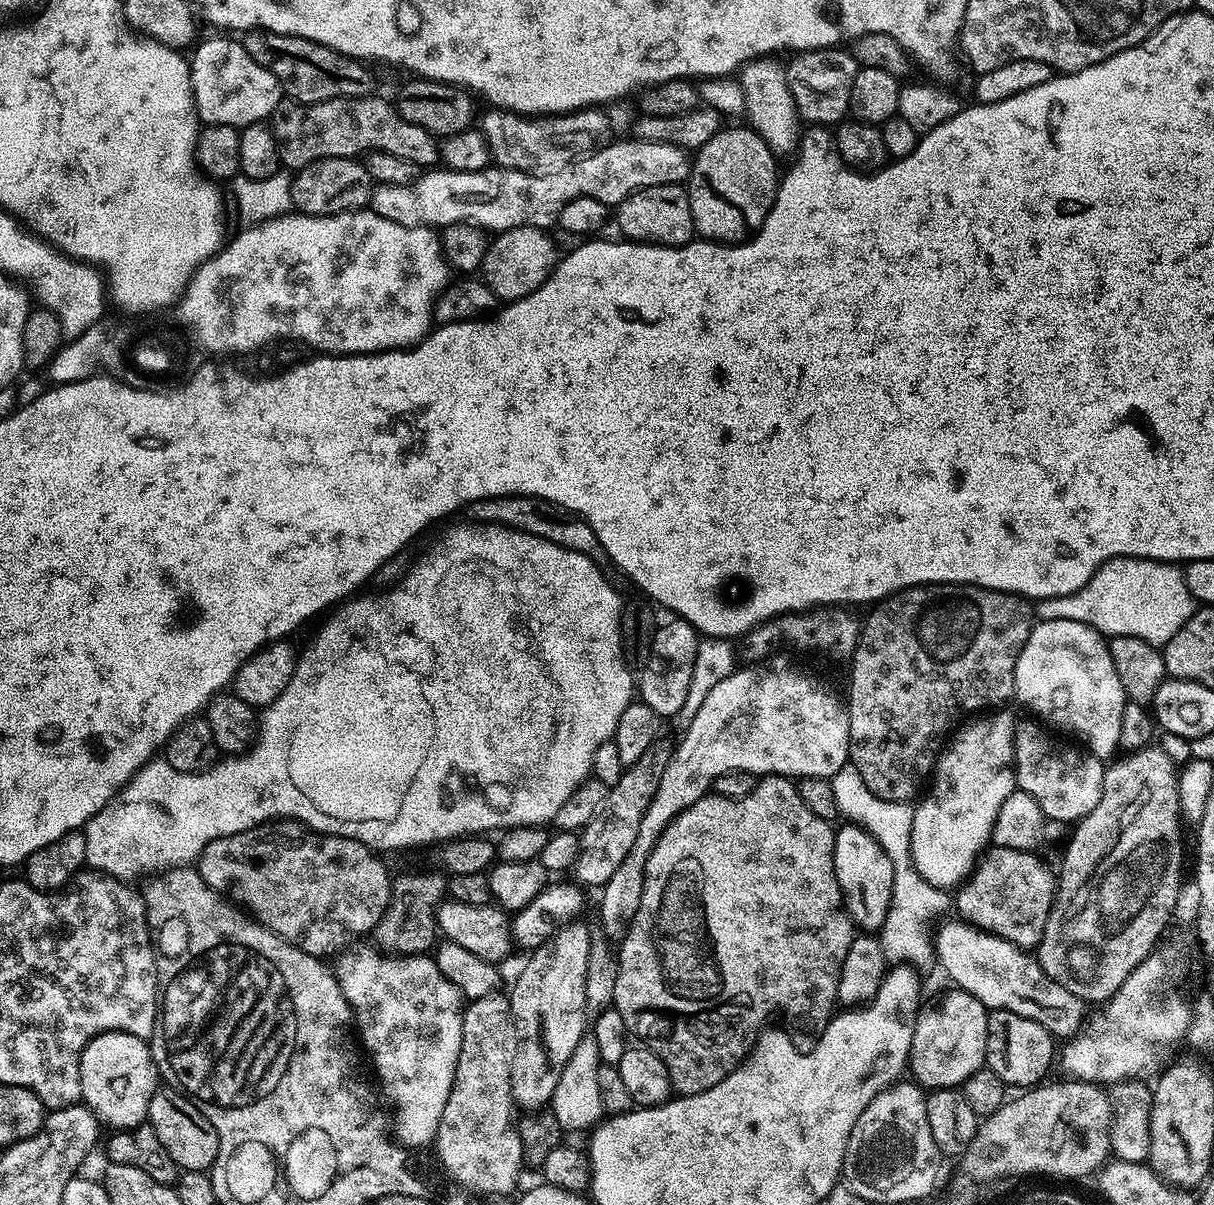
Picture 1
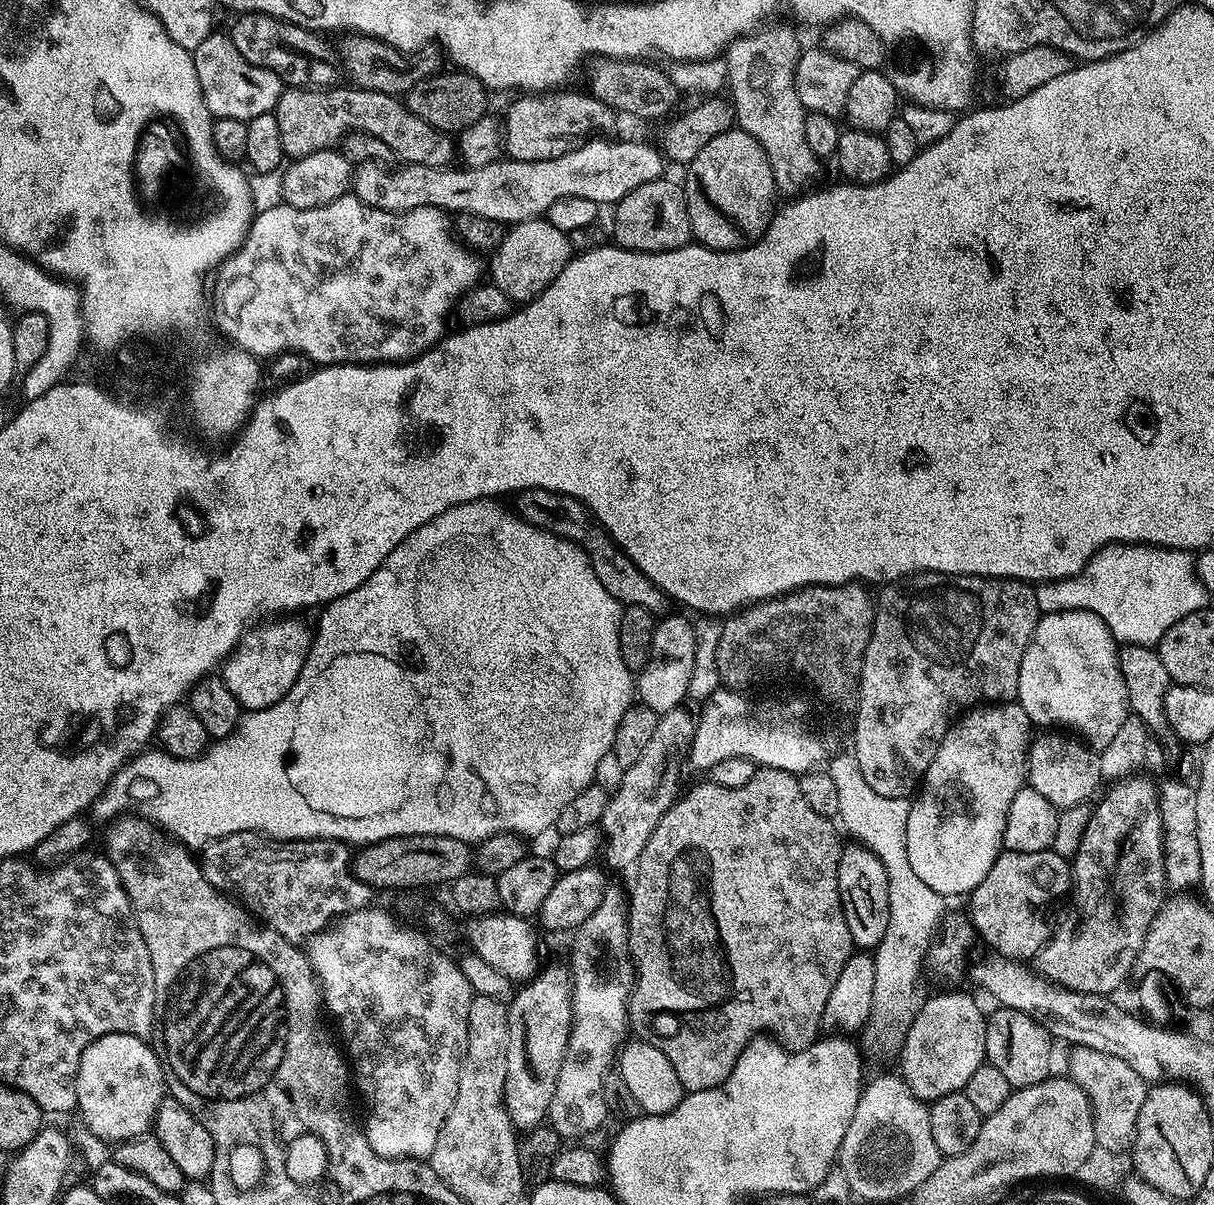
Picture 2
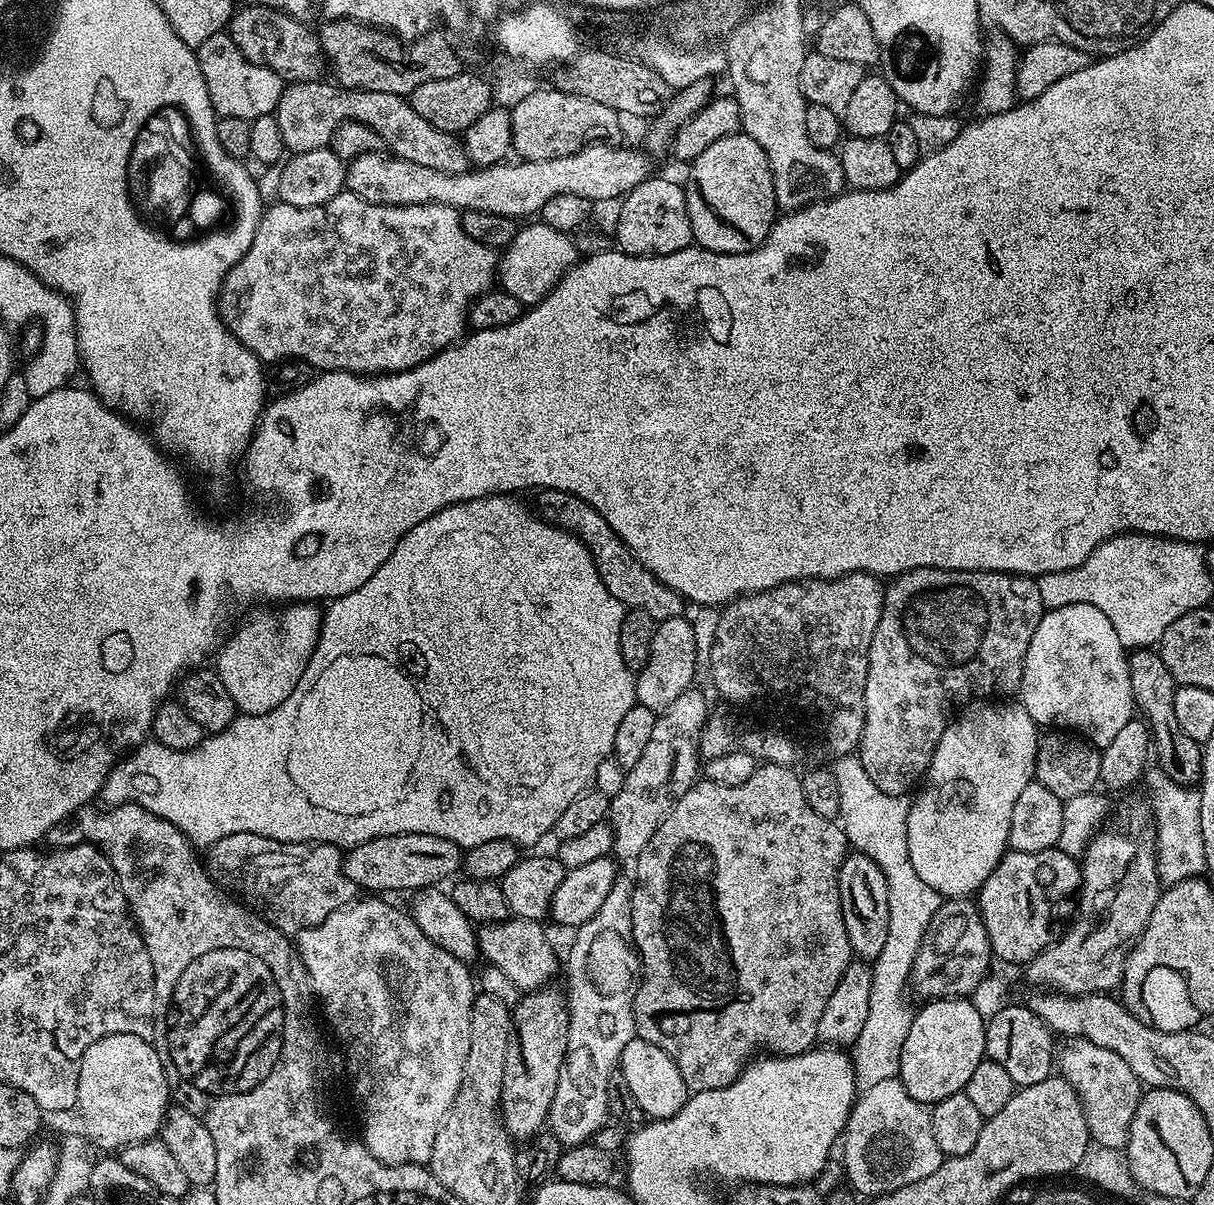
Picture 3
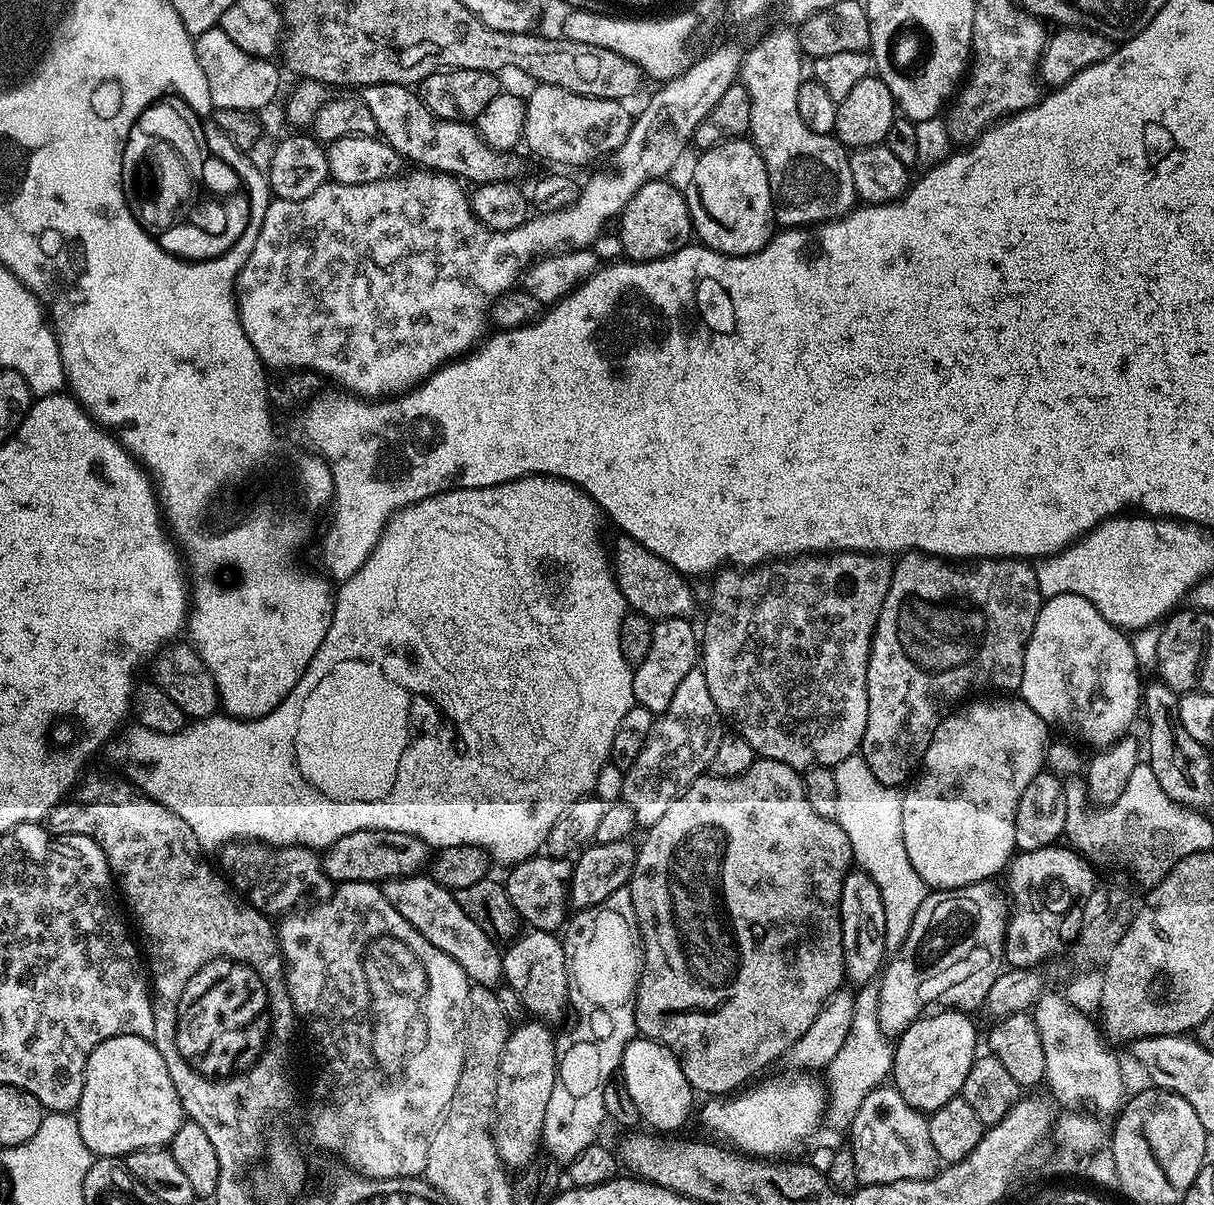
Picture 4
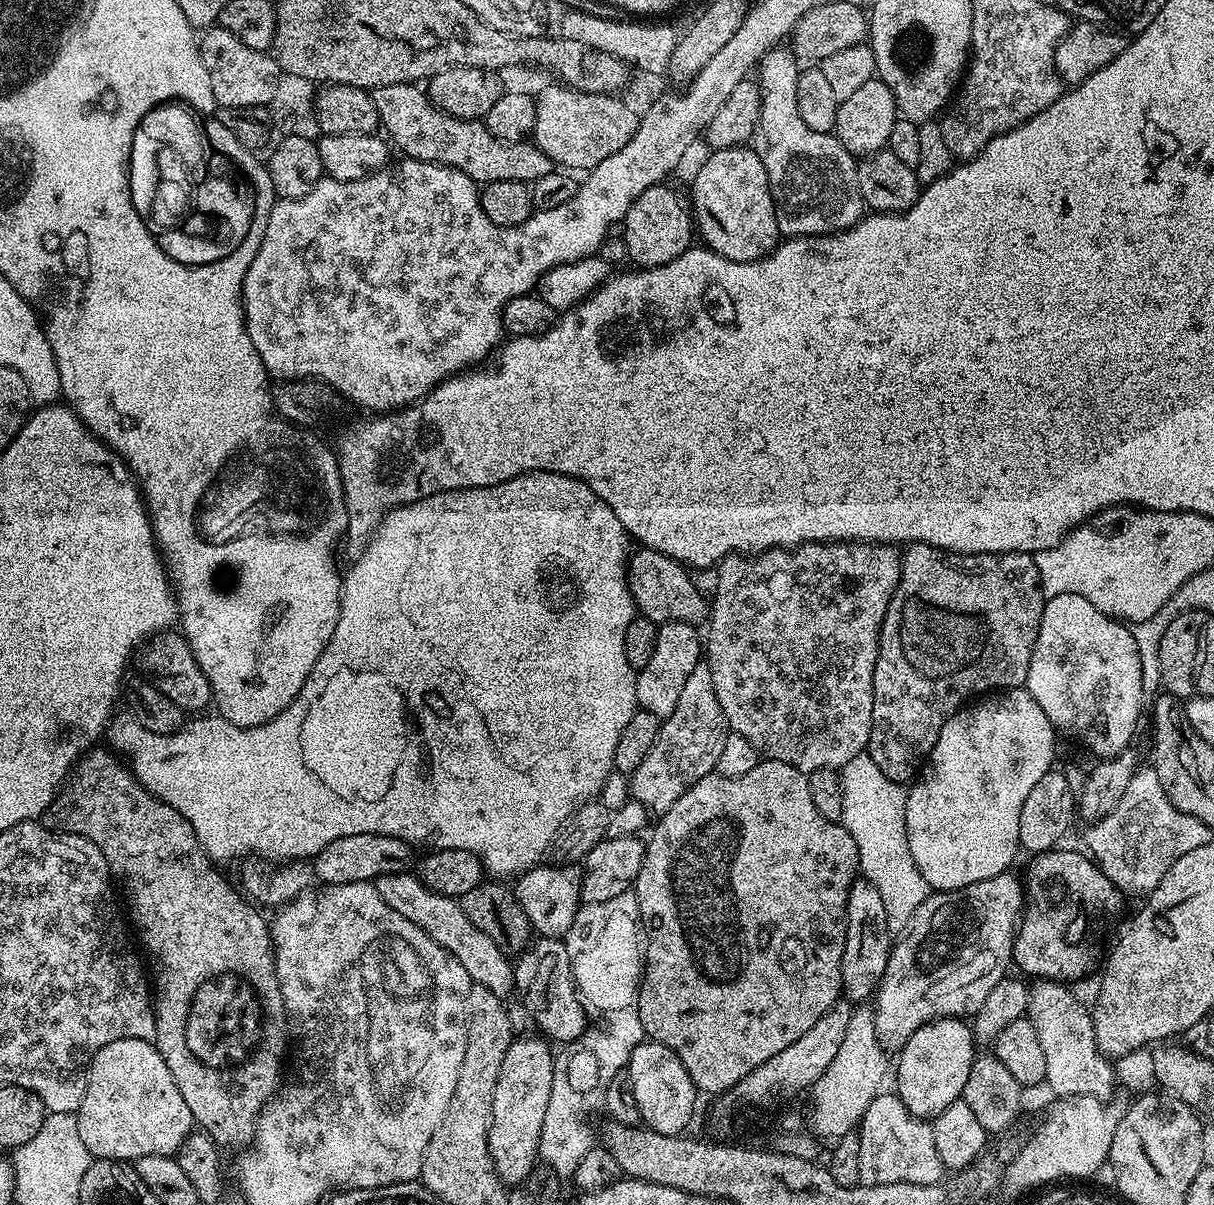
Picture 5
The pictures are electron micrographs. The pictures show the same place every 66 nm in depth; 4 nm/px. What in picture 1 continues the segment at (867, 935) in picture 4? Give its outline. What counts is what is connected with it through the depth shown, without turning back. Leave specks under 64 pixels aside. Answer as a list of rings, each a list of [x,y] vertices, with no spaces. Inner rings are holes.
[[[851,822],[843,826],[845,828],[835,829],[834,874],[838,878],[844,909],[857,929],[876,934],[886,922],[894,886],[894,866],[890,858],[886,858],[886,850],[878,846],[878,842],[865,828]]]

